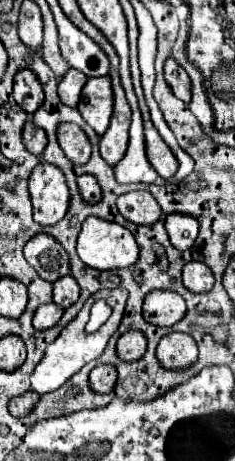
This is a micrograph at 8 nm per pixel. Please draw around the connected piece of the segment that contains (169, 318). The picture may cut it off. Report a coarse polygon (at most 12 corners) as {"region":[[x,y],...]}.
{"region":[[152,291],[144,299],[144,319],[172,327],[186,313],[178,293]]}

